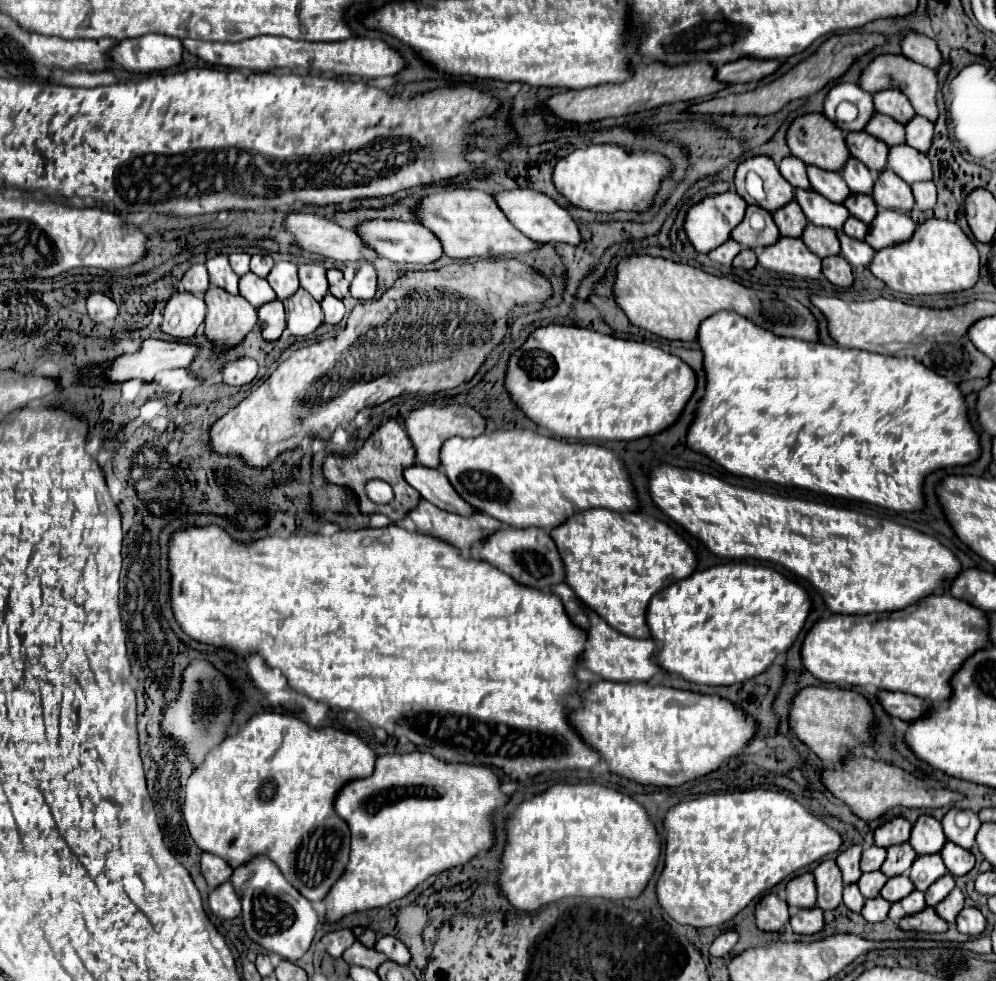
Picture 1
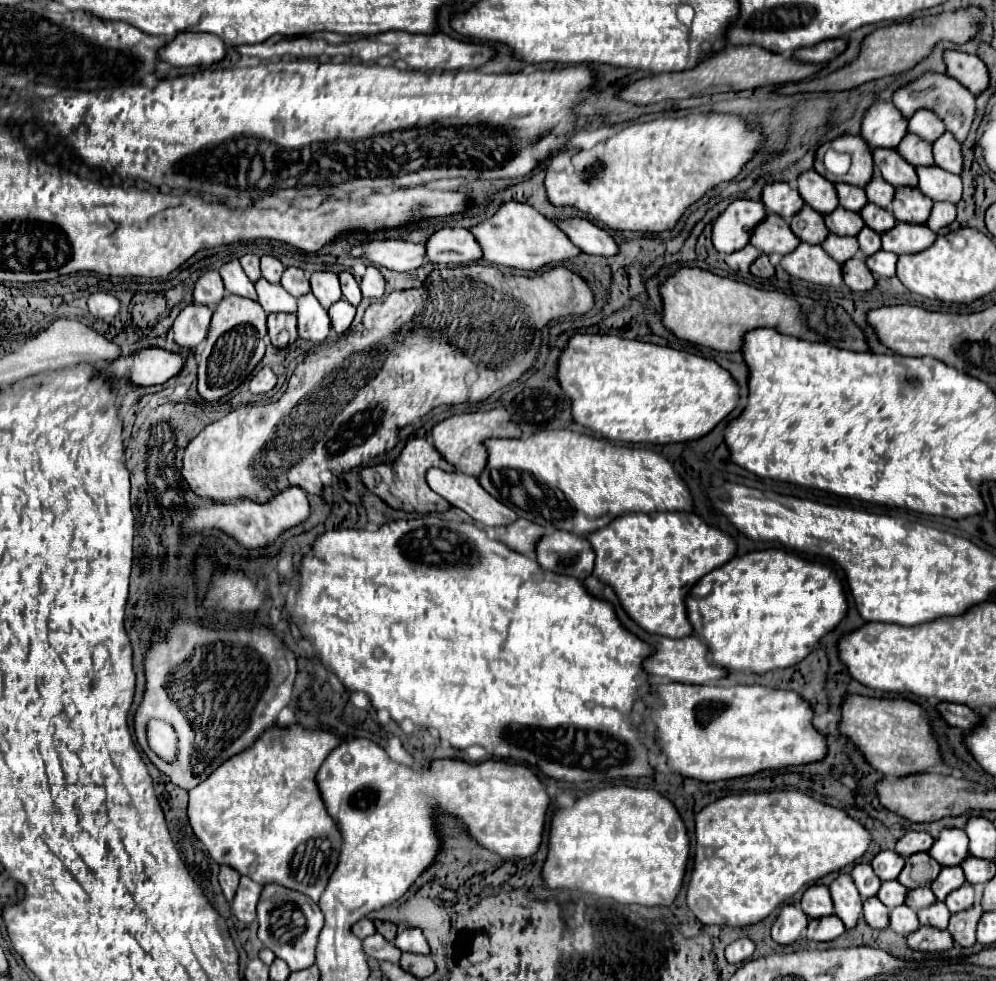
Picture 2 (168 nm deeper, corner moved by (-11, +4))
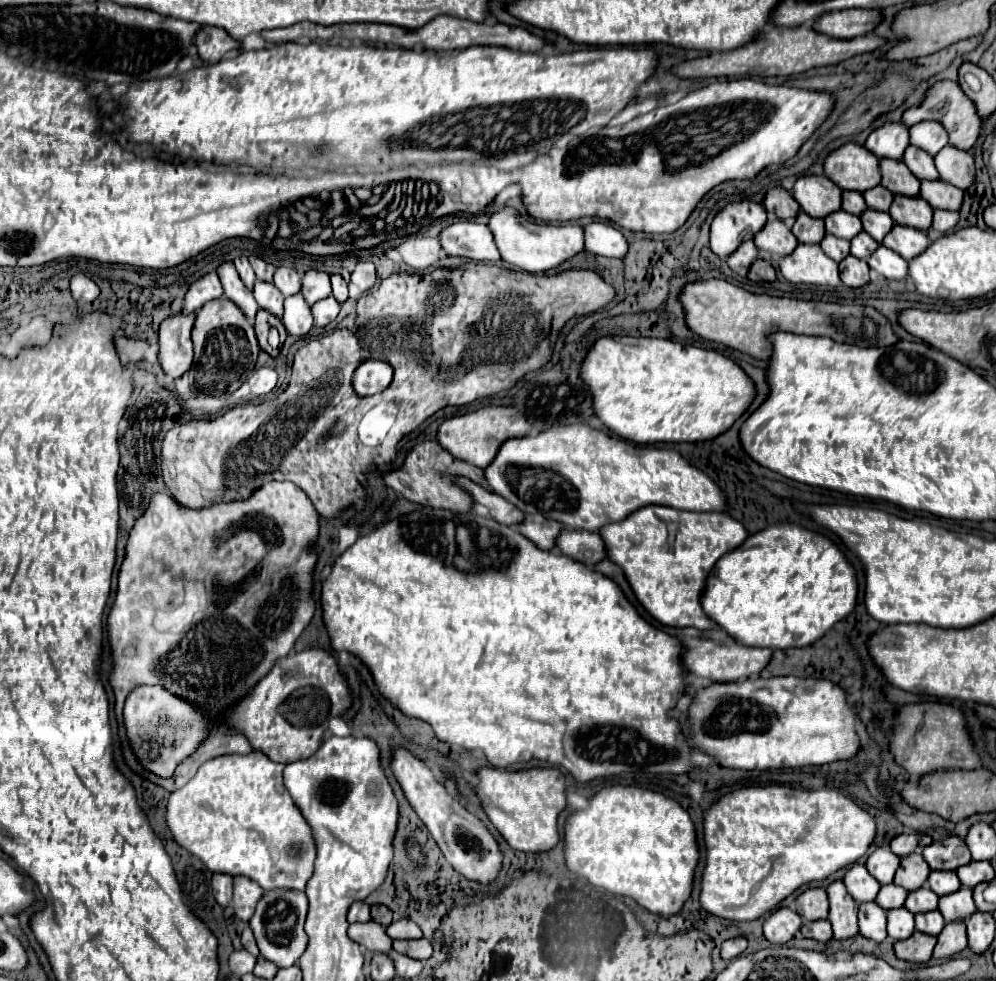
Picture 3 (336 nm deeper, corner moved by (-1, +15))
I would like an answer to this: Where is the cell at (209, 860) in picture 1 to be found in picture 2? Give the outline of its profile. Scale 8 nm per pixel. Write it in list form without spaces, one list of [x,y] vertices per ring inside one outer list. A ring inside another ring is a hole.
[[[221,866],[219,884],[221,884],[223,896],[227,898],[227,902],[231,902],[233,896],[235,896],[235,892],[237,892],[237,886],[239,886],[239,872],[235,872],[233,868],[223,868]]]

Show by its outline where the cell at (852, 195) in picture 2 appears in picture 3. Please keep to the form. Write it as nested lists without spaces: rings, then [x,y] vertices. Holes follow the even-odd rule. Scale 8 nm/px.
[[[843,191],[843,203],[841,203],[843,211],[847,213],[853,213],[853,215],[861,215],[861,211],[867,209],[865,205],[865,199],[861,193],[853,193],[853,191]]]

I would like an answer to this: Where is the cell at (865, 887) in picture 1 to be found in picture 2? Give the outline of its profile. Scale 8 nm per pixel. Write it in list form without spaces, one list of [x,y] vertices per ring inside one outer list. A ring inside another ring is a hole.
[[[889,880],[889,882],[883,882],[881,884],[881,890],[879,890],[879,896],[877,896],[887,908],[895,908],[895,906],[901,906],[905,904],[905,898],[907,898],[907,888],[903,888],[897,880]]]

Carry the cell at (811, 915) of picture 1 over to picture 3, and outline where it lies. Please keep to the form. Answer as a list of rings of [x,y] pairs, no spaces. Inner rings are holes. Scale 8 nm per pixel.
[[[805,921],[801,925],[801,933],[803,937],[811,937],[811,939],[817,939],[817,941],[829,941],[833,937],[833,931],[831,931],[831,925],[829,921]]]

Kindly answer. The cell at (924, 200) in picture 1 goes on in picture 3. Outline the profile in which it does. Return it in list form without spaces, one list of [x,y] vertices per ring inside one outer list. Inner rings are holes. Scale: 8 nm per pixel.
[[[935,209],[935,211],[933,211],[933,225],[931,225],[931,229],[937,229],[939,233],[947,233],[949,229],[955,227],[957,219],[959,219],[959,213]]]

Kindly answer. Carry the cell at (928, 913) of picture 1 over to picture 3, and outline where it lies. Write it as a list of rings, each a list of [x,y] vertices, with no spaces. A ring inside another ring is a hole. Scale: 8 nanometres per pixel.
[[[913,933],[913,937],[907,937],[905,941],[895,943],[895,955],[905,961],[929,961],[933,955],[933,945],[937,943],[937,937],[929,937],[927,933]]]

